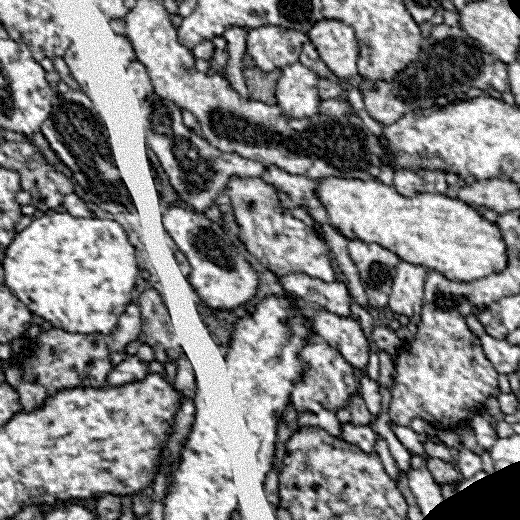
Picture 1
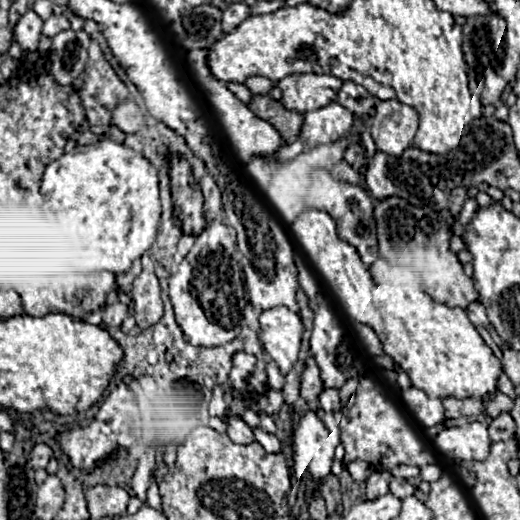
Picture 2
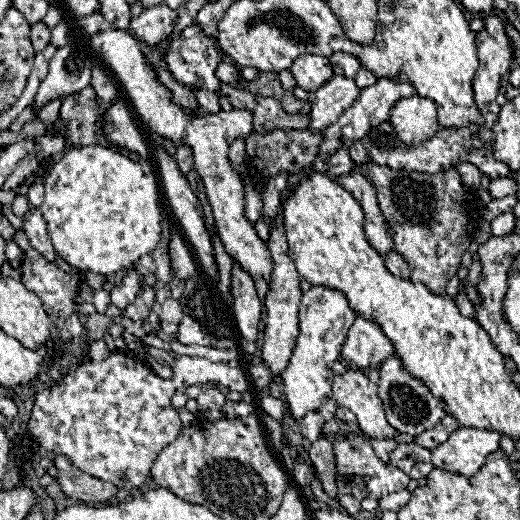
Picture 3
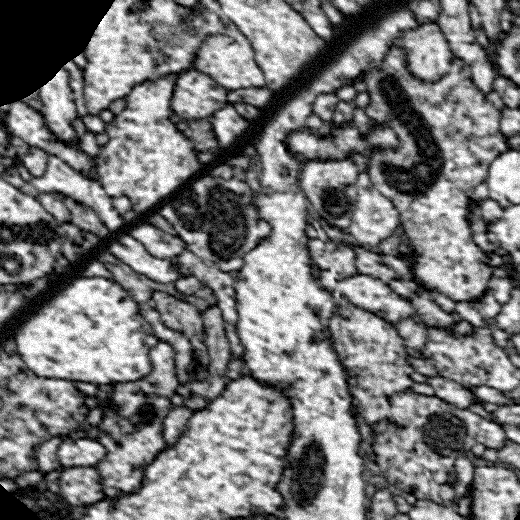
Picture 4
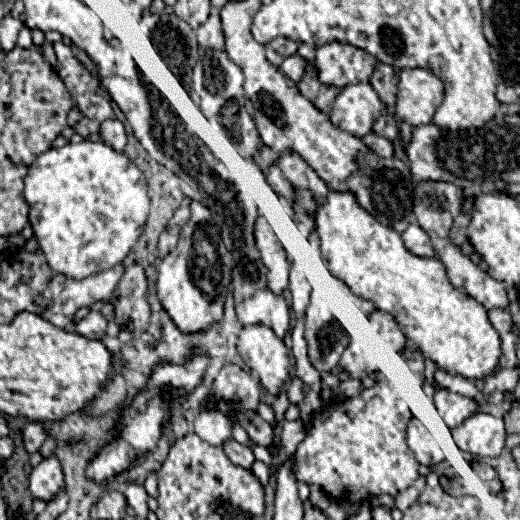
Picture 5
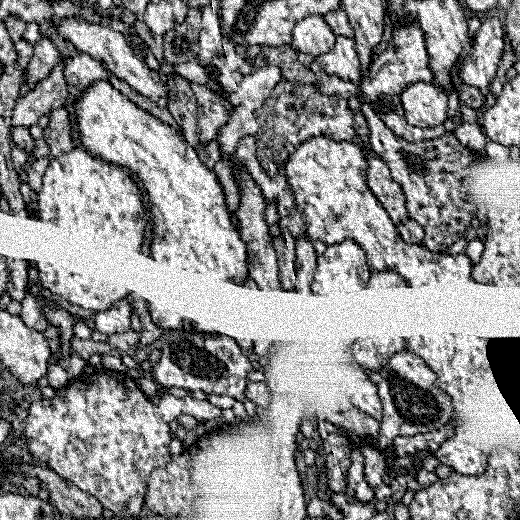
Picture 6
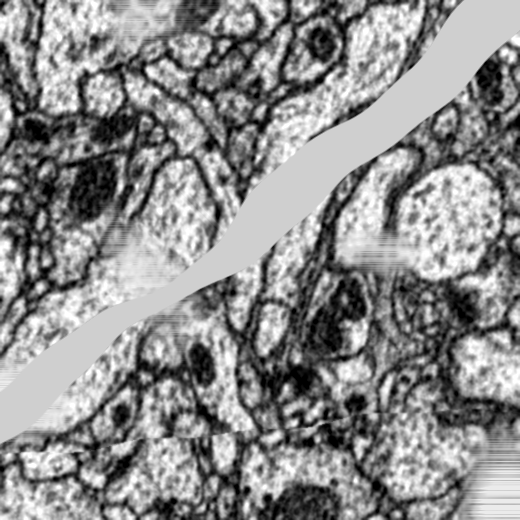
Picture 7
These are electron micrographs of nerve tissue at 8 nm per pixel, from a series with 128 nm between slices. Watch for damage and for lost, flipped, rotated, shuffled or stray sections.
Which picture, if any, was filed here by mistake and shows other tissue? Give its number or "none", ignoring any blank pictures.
none

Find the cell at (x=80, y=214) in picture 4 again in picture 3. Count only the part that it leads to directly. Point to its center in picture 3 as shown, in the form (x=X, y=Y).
(x=214, y=10)

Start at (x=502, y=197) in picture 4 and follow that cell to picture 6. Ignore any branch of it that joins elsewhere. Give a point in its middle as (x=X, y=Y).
(x=467, y=454)

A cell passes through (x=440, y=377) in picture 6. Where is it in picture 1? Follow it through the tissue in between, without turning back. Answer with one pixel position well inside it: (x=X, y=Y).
(x=436, y=231)

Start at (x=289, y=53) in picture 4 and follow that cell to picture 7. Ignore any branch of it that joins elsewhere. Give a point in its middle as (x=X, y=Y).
(x=94, y=20)

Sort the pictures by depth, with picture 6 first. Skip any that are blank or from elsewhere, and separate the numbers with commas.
6, 3, 7, 2, 5, 1, 4

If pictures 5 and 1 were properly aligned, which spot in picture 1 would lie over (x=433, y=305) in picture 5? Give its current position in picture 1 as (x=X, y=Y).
(x=443, y=234)

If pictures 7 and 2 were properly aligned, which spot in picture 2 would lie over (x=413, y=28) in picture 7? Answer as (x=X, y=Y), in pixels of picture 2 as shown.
(x=121, y=43)

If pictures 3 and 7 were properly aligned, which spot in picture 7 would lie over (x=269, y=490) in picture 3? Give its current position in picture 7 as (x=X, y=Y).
(x=268, y=517)

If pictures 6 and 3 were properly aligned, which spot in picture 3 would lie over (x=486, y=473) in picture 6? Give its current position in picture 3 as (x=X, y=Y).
(x=477, y=481)

